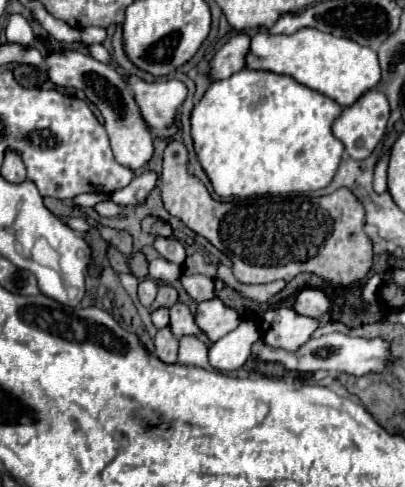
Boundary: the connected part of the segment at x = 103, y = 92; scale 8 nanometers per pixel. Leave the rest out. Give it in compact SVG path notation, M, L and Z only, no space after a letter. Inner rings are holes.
M62 50L62 52L50 52L44 60L46 64L46 74L48 80L66 86L66 88L76 88L82 90L92 104L98 106L102 118L104 118L104 128L110 138L110 146L114 152L114 158L132 170L144 168L150 158L154 156L154 136L148 130L140 108L136 106L136 98L132 98L132 92L128 90L126 80L108 64L102 64L94 60L90 54L82 54L78 50Z

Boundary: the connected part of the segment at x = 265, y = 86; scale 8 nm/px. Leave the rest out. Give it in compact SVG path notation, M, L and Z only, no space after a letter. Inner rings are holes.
M240 70L236 74L232 74L226 80L216 80L212 82L212 86L206 90L206 94L202 96L202 100L192 108L190 112L190 134L194 140L194 152L196 152L196 160L200 162L202 170L206 172L206 176L210 178L214 192L220 198L250 198L250 196L258 196L258 194L292 194L292 192L310 192L310 190L320 190L324 186L330 184L330 180L336 174L336 168L340 164L340 156L344 152L344 144L334 138L330 126L334 122L334 118L342 112L342 108L328 96L310 90L298 82L294 82L288 76L280 76L274 72L262 72L262 70Z

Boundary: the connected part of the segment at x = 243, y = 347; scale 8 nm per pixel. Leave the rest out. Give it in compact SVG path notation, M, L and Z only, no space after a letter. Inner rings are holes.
M242 320L236 330L210 346L210 364L218 370L238 370L250 358L250 348L258 338L260 326L254 320Z

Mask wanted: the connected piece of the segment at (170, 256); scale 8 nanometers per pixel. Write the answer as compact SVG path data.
M156 238L154 248L156 248L166 260L170 260L170 262L174 262L174 264L178 264L178 266L182 266L184 260L186 260L186 250L184 250L184 246L182 246L176 238Z

